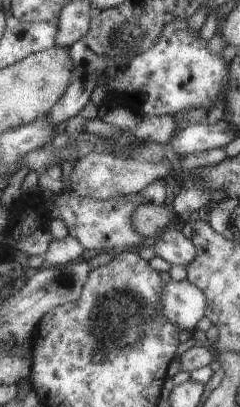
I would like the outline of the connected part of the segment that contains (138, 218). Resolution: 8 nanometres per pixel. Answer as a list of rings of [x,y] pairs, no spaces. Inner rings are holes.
[[[141,204],[135,206],[132,217],[130,219],[133,231],[138,232],[143,237],[155,235],[158,230],[163,231],[165,228],[176,225],[173,211],[169,211],[171,207],[165,205],[155,206],[153,204]]]

